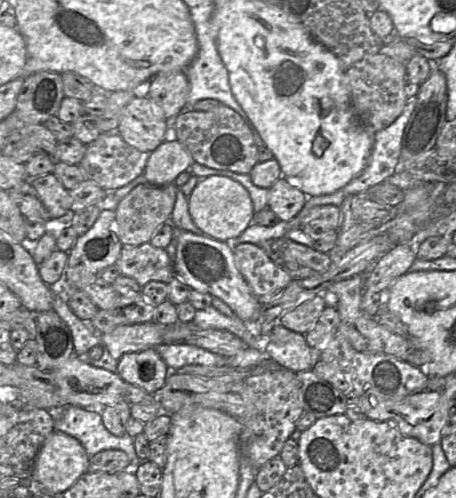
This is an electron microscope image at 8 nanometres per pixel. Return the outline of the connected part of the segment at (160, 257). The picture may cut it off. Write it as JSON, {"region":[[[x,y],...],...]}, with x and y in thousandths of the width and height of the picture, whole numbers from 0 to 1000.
{"region":[[[329,486],[303,494],[270,494],[252,530],[268,554],[294,560],[309,576],[329,564],[368,570],[382,554],[379,530],[366,502],[338,496]]]}

